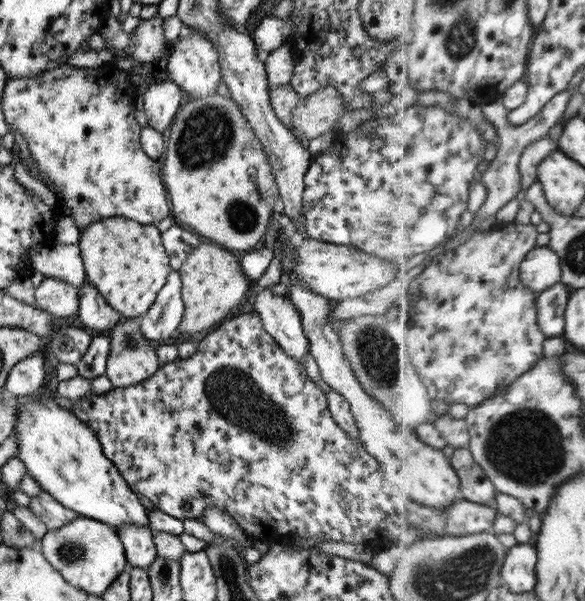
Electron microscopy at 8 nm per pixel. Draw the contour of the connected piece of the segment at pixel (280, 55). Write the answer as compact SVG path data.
M285 41L263 59L268 75L268 88L290 84L294 74L292 45Z

